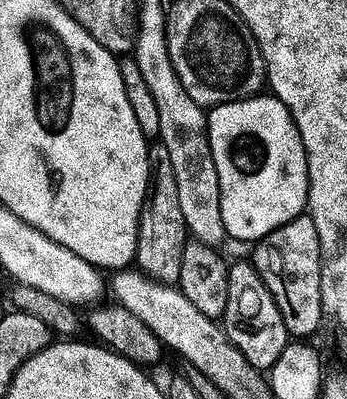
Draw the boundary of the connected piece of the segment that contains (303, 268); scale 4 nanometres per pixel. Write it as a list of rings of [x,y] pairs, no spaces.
[[[310,215],[299,217],[273,231],[254,246],[253,264],[261,275],[265,287],[277,299],[285,327],[295,339],[311,339],[325,324],[323,300],[321,299],[321,271],[323,270],[323,252],[317,235],[315,220]]]

